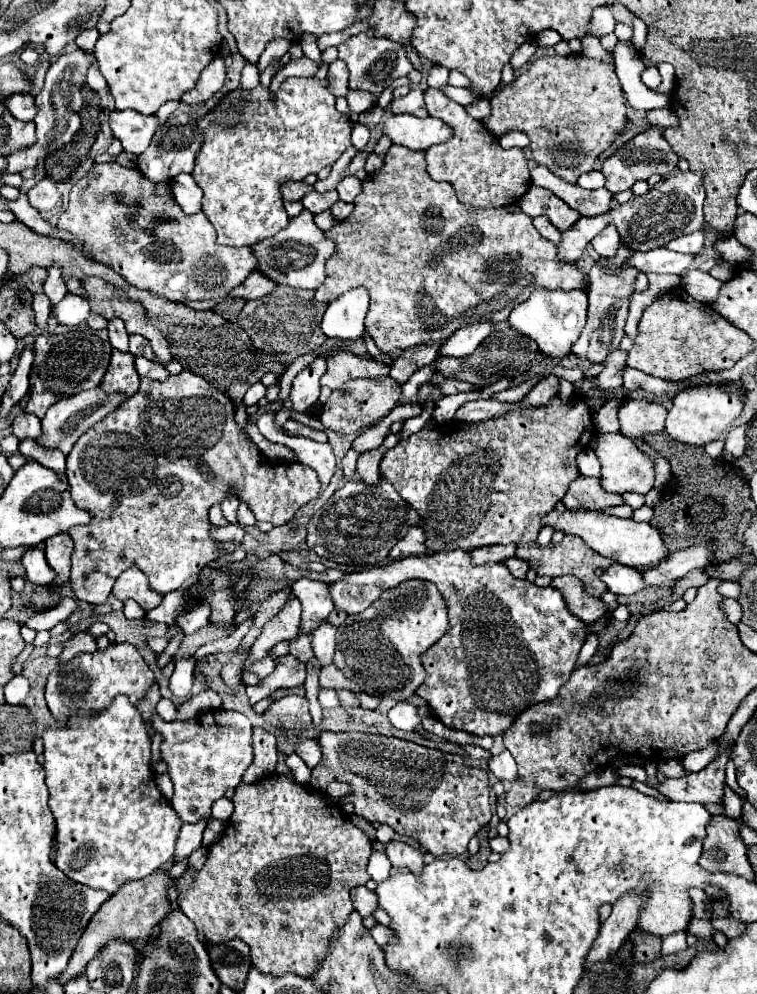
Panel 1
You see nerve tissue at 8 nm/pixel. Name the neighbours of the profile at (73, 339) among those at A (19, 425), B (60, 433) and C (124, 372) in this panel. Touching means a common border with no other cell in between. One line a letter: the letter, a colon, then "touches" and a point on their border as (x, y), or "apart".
A: touches (32, 413)
B: touches (69, 395)
C: touches (108, 366)

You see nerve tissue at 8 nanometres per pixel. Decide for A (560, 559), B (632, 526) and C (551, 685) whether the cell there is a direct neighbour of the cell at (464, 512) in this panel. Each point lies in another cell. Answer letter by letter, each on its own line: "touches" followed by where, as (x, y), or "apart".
A: touches (526, 543)
B: touches (545, 515)
C: touches (449, 550)

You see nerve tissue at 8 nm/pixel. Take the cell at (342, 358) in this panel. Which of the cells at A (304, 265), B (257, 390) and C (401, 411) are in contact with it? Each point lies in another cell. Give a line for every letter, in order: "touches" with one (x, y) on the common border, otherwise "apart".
A: apart
B: apart
C: apart

